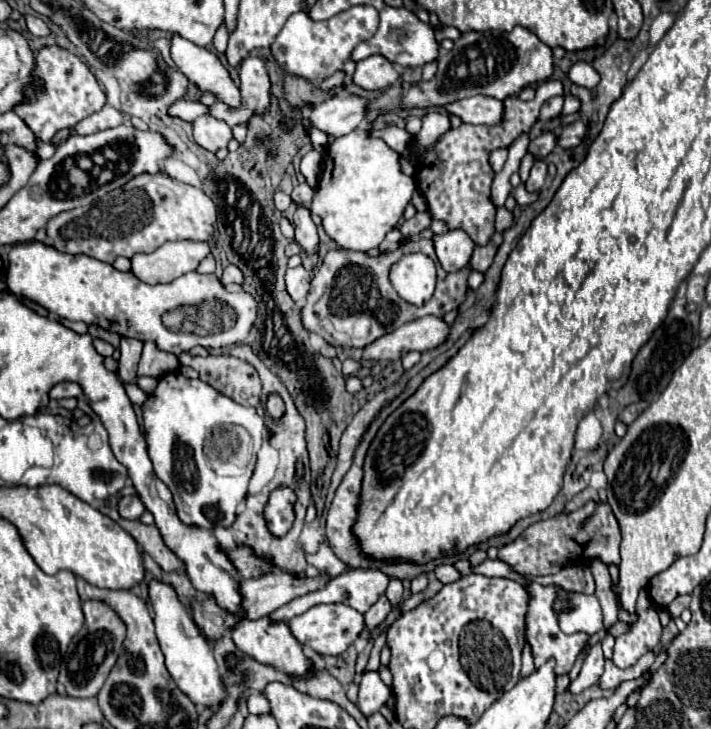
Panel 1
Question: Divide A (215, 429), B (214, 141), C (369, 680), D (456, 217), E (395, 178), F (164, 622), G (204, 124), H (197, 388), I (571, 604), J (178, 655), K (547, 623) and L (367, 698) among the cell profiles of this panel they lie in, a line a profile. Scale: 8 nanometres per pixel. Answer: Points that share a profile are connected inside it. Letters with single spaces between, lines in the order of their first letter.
A H
B G
C L
D
E
F J
I
K

